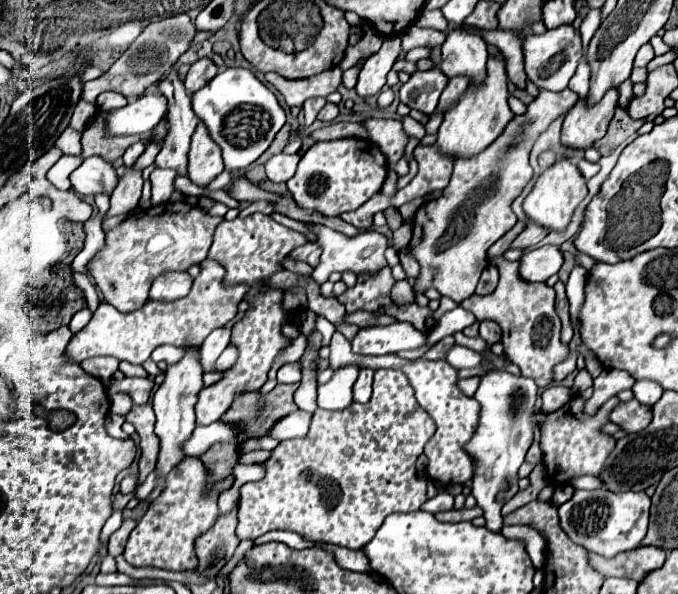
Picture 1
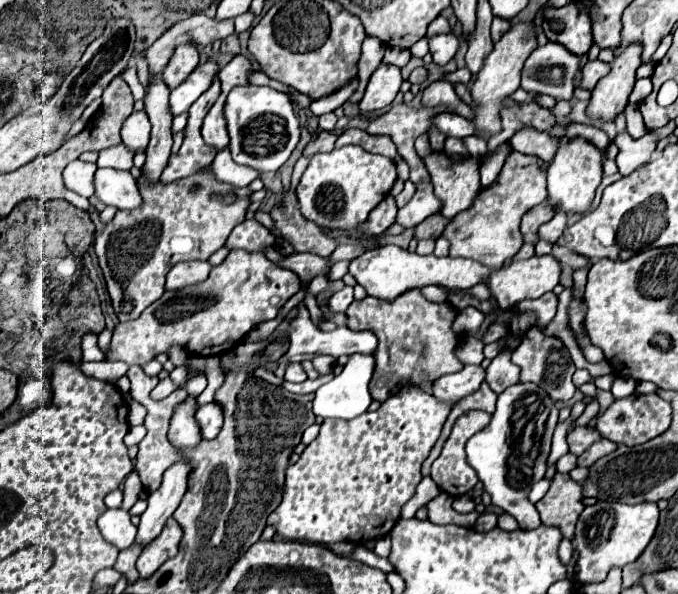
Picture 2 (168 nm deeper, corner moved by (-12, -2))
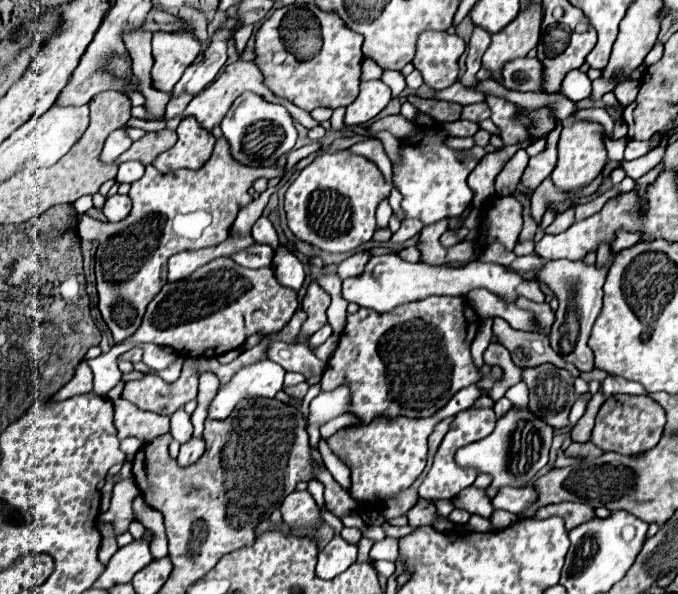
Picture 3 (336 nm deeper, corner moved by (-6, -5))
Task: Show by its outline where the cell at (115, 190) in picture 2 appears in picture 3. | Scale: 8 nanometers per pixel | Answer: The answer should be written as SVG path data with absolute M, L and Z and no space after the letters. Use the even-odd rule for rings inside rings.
M112 196L106 200L104 204L104 216L108 218L108 222L118 222L118 220L124 220L128 214L130 214L130 208L132 208L132 202L128 196Z

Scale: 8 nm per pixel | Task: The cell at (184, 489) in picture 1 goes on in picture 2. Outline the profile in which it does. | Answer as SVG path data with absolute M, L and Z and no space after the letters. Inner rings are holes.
M170 517L166 521L162 533L142 549L142 553L140 553L138 561L136 561L140 577L150 577L164 561L176 557L182 535L184 535L184 531L180 529L178 521L174 517Z

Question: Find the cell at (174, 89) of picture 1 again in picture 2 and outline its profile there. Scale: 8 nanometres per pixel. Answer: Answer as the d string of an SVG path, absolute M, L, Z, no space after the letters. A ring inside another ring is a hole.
M178 45L168 67L164 69L162 77L164 77L164 83L168 87L178 87L182 85L188 75L198 67L198 51L194 45Z

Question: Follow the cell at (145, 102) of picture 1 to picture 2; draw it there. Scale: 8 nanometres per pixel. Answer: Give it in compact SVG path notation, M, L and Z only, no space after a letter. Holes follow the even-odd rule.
M208 61L206 65L198 65L192 75L176 89L170 91L170 109L172 109L172 115L180 115L180 113L186 113L190 109L190 105L210 87L212 83L212 77L218 73L218 67L216 63Z

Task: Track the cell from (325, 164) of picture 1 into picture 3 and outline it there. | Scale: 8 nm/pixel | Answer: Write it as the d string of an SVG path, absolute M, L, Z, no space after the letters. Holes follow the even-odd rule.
M342 150L336 154L320 154L312 160L312 164L308 164L298 174L298 178L290 184L290 188L286 192L284 210L286 210L288 228L292 230L292 234L298 240L312 244L326 252L354 250L356 246L368 242L372 238L372 234L376 232L376 216L374 214L376 214L378 204L390 196L390 190L392 188L390 188L390 184L386 184L378 166L374 162L370 162L368 158L352 154L350 150Z

